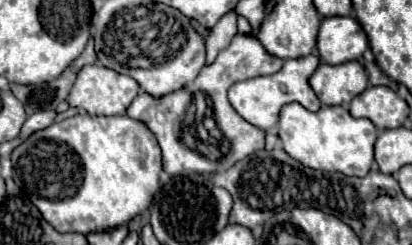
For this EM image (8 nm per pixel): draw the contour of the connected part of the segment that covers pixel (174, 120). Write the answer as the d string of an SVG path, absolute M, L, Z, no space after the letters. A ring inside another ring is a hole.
M235 35L229 47L219 51L213 65L203 67L197 79L183 89L165 95L161 99L153 99L143 91L135 97L135 101L127 107L127 117L137 119L149 127L149 131L157 137L159 147L163 151L163 169L169 175L179 175L183 171L193 173L217 173L227 171L241 159L249 157L255 151L265 147L265 131L245 123L233 111L227 99L227 91L233 83L245 81L259 75L273 75L283 67L283 61L269 55L255 35ZM203 93L205 99L195 99L195 95Z

